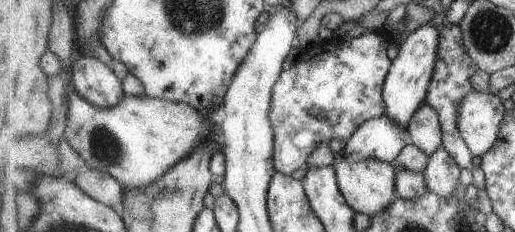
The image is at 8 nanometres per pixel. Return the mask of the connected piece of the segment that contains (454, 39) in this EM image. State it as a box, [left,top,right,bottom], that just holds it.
[427,23,487,191]

